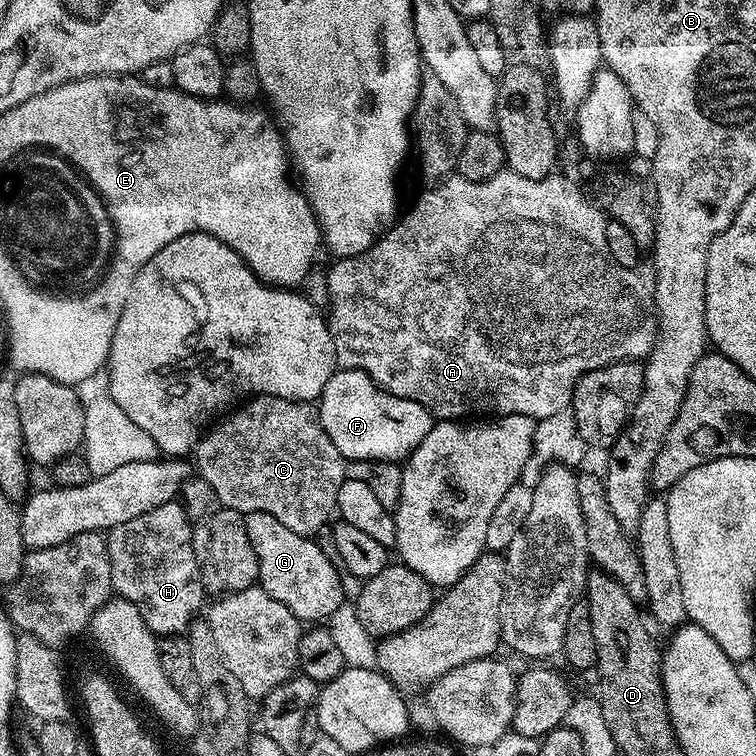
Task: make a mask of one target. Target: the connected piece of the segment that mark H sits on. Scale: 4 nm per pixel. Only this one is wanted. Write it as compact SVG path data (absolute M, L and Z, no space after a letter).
M173 502L158 506L130 522L122 522L106 536L115 595L121 600L129 600L142 614L148 629L164 638L189 631L190 621L197 615L195 612L199 610L200 603L204 600L204 592L206 593L206 585L192 549L193 527L193 521L189 520L183 503Z

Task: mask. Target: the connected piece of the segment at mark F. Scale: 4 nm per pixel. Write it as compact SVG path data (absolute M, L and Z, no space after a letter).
M340 368L333 372L318 401L320 421L334 446L349 461L403 461L430 434L434 417L418 402L391 396L362 370Z

